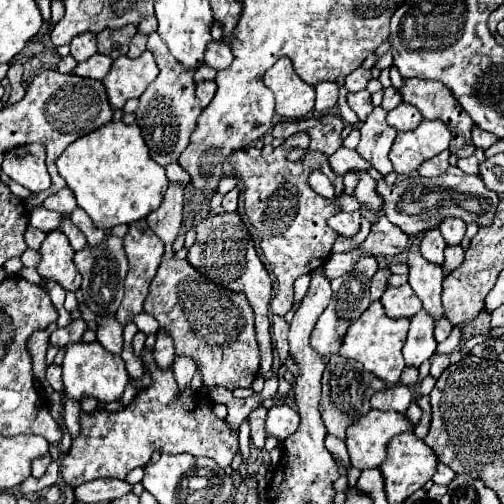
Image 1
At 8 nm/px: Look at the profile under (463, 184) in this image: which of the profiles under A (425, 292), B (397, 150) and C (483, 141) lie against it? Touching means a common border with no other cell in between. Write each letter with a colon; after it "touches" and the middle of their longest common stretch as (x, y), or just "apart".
A: touches (423, 230)
B: touches (408, 175)
C: apart

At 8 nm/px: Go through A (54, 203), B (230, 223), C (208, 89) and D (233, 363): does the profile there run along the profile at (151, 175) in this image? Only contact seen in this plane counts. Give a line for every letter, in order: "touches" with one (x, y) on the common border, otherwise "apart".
A: touches (73, 193)
B: apart
C: apart
D: touches (161, 202)

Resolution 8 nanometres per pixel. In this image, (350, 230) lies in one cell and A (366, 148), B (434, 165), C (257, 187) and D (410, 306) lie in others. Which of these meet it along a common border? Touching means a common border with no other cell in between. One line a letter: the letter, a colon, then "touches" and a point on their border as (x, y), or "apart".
A: apart
B: apart
C: touches (329, 226)
D: apart

